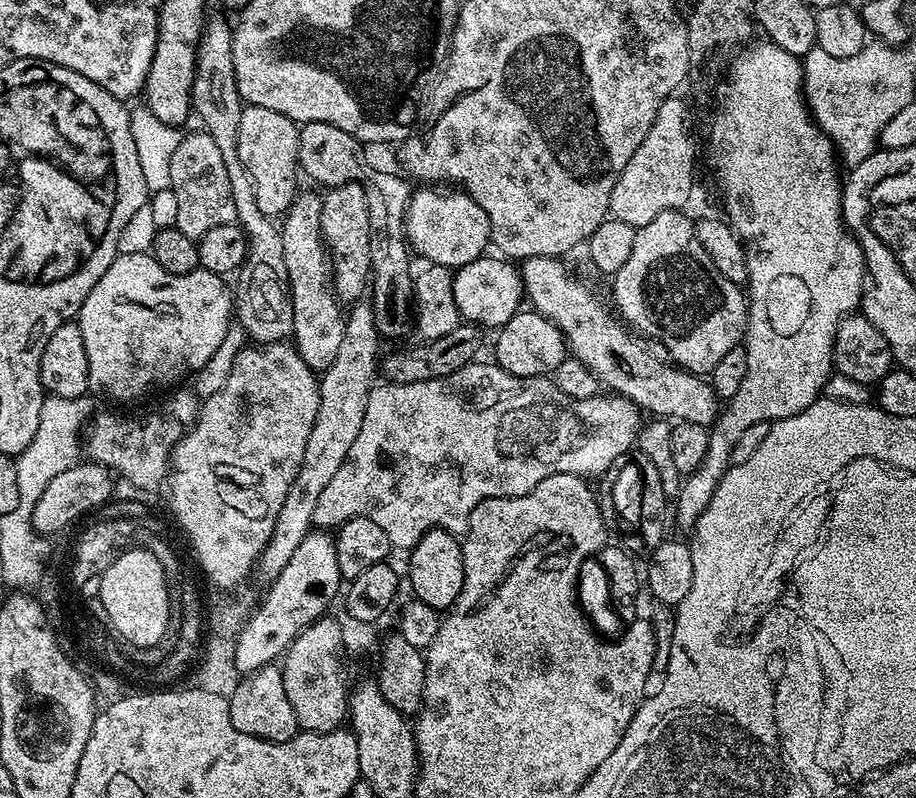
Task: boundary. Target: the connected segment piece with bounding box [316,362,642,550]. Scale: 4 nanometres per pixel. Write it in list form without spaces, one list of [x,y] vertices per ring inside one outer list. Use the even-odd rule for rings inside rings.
[[[473,362],[454,370],[454,374],[446,374],[442,378],[433,380],[415,380],[409,384],[390,384],[380,382],[373,387],[372,393],[368,395],[368,401],[362,414],[362,430],[358,430],[358,438],[354,438],[354,446],[350,446],[350,454],[346,454],[346,462],[338,469],[338,474],[322,490],[318,497],[317,513],[323,514],[332,508],[324,516],[323,527],[328,530],[339,529],[340,525],[345,524],[350,518],[361,516],[370,518],[370,522],[375,522],[377,526],[382,526],[386,530],[386,538],[390,538],[393,549],[410,550],[419,542],[424,532],[429,532],[431,528],[445,528],[453,534],[463,534],[468,530],[470,514],[474,514],[474,506],[478,502],[489,500],[490,498],[506,498],[507,496],[521,496],[542,478],[550,478],[554,474],[574,474],[585,478],[593,478],[599,472],[604,472],[612,463],[615,465],[621,459],[620,455],[629,447],[635,445],[636,433],[642,427],[641,409],[632,404],[631,401],[624,399],[623,396],[615,394],[597,394],[585,400],[575,400],[570,398],[560,387],[556,385],[555,379],[548,376],[515,376],[506,369],[501,368],[495,362],[489,364],[479,364]]]

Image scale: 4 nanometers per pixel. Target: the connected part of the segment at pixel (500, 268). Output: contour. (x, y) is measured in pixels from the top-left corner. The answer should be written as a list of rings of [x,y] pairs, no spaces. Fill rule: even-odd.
[[[483,254],[455,271],[453,294],[465,321],[496,330],[504,327],[510,318],[521,311],[525,295],[519,267],[509,259],[490,255],[492,254]]]

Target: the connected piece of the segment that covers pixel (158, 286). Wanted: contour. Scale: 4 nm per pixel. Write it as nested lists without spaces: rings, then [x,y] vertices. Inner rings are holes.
[[[147,251],[117,255],[110,270],[98,278],[98,286],[90,290],[78,313],[82,342],[86,342],[89,385],[116,400],[136,400],[146,395],[148,388],[172,384],[183,376],[191,377],[206,366],[234,320],[234,296],[224,283],[225,277],[215,276],[201,267],[181,276],[172,274],[158,266]]]

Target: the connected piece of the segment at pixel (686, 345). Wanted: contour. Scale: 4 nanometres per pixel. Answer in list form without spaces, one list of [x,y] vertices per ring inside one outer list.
[[[680,210],[663,212],[654,218],[654,222],[646,222],[646,226],[636,229],[630,258],[611,277],[612,296],[620,311],[619,319],[633,333],[645,332],[646,335],[653,336],[685,372],[712,374],[715,373],[718,362],[722,362],[726,354],[737,351],[745,339],[748,330],[748,301],[745,289],[730,282],[730,278],[718,270],[711,254],[696,236],[693,217],[683,216],[684,214]]]

